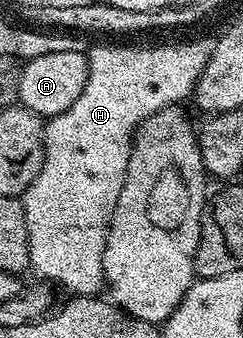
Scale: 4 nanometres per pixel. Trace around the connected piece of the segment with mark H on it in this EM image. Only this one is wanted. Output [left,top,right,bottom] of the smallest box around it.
[20,42,212,297]

